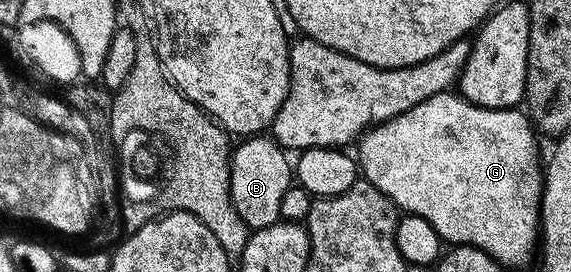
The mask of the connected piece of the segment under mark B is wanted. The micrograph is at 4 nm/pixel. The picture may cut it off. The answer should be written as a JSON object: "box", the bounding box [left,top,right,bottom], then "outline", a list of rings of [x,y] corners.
{"box":[231,136,293,231],"outline":[[[247,136],[240,142],[243,143],[231,151],[233,208],[237,208],[237,216],[241,216],[241,220],[245,220],[252,231],[269,228],[280,221],[281,200],[286,190],[293,185],[292,159],[288,151],[270,136]]]}

